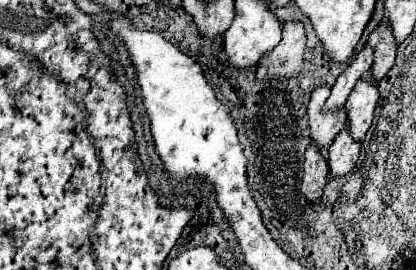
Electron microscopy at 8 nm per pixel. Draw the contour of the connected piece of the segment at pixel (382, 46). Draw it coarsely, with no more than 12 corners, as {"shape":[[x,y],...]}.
{"shape":[[381,21],[369,35],[375,49],[371,75],[381,81],[395,63],[397,41]]}

